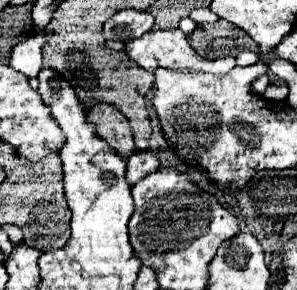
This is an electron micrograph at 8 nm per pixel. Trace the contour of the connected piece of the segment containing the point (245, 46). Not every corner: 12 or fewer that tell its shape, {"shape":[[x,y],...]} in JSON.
{"shape":[[227,20],[199,24],[191,48],[209,60],[259,46]]}

